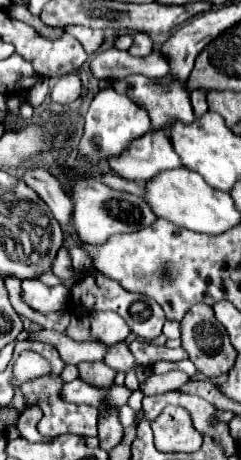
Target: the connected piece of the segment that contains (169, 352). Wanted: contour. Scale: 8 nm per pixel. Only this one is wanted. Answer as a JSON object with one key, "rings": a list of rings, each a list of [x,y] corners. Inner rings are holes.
{"rings":[[[134,339],[132,343],[128,343],[128,349],[136,357],[138,365],[156,363],[156,361],[180,361],[180,359],[188,359],[188,353],[182,347],[168,349],[168,347],[158,347],[158,345],[152,345],[148,341],[140,341],[140,339]]]}

